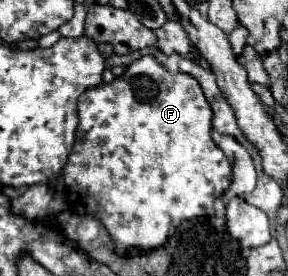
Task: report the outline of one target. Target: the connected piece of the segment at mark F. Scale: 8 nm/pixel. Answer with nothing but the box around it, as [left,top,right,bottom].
[62,56,232,256]

